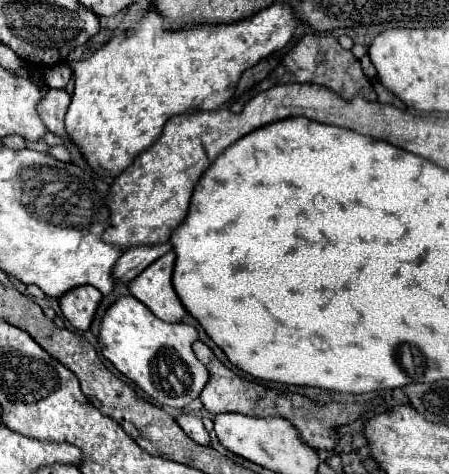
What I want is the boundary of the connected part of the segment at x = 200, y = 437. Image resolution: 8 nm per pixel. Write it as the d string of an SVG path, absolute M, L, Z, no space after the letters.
M181 415L177 419L177 423L195 443L209 445L209 433L207 433L207 429L203 427L203 423L201 423L201 419L197 415Z

